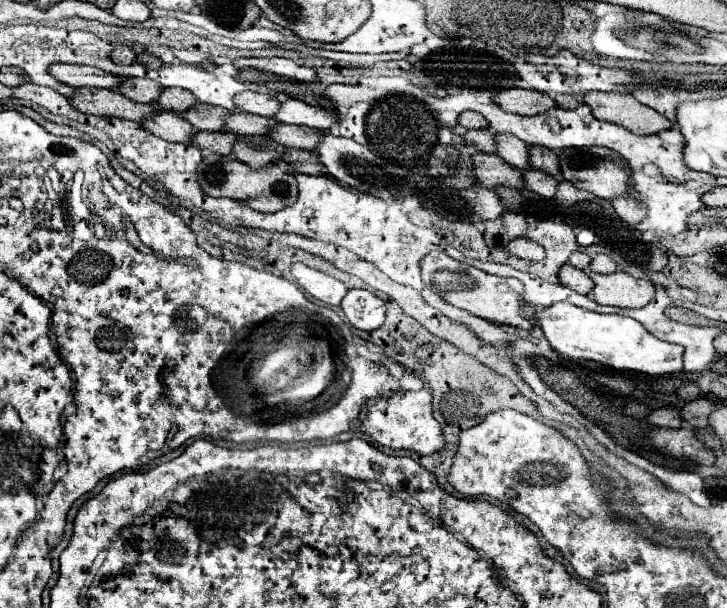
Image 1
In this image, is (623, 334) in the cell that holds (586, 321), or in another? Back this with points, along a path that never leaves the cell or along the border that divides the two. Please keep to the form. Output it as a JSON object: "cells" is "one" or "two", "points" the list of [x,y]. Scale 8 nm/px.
{"cells":"one","points":[[605,336]]}

